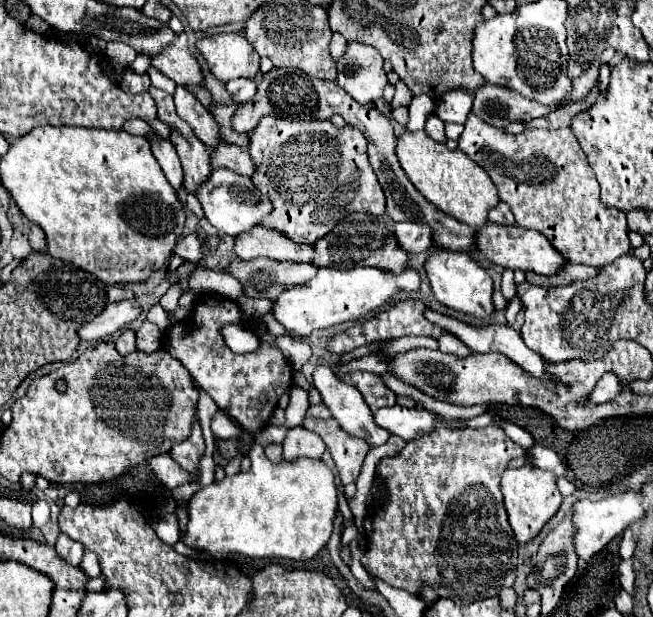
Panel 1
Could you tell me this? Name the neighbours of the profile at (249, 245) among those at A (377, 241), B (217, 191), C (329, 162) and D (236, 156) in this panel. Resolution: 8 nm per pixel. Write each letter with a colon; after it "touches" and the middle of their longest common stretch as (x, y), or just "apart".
A: touches (313, 254)
B: touches (247, 231)
C: touches (286, 236)
D: apart

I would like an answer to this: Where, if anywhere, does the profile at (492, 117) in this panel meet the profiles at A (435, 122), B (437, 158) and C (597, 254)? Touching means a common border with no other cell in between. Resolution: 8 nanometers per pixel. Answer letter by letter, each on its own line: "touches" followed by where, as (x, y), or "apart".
A: apart
B: apart
C: touches (485, 121)

